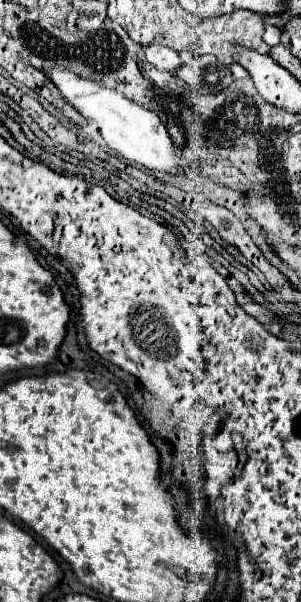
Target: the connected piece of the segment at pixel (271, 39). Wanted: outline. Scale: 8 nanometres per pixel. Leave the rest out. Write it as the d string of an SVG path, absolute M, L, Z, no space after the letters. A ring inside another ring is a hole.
M267 24L265 26L263 40L266 44L272 47L280 43L280 35L281 35L281 32L280 30L278 30L277 27L271 24Z

